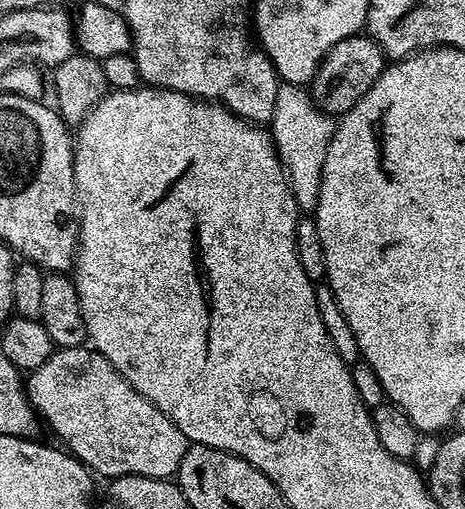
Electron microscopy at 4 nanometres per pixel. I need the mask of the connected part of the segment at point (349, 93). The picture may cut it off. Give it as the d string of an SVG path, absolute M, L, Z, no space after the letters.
M360 32L351 38L341 40L341 44L333 44L333 48L324 56L319 71L315 73L315 81L310 83L309 90L319 109L332 116L342 116L349 108L353 108L353 104L357 104L357 100L361 100L361 96L365 96L365 92L369 92L369 88L373 88L384 68L385 55L382 48L367 37L366 33Z

